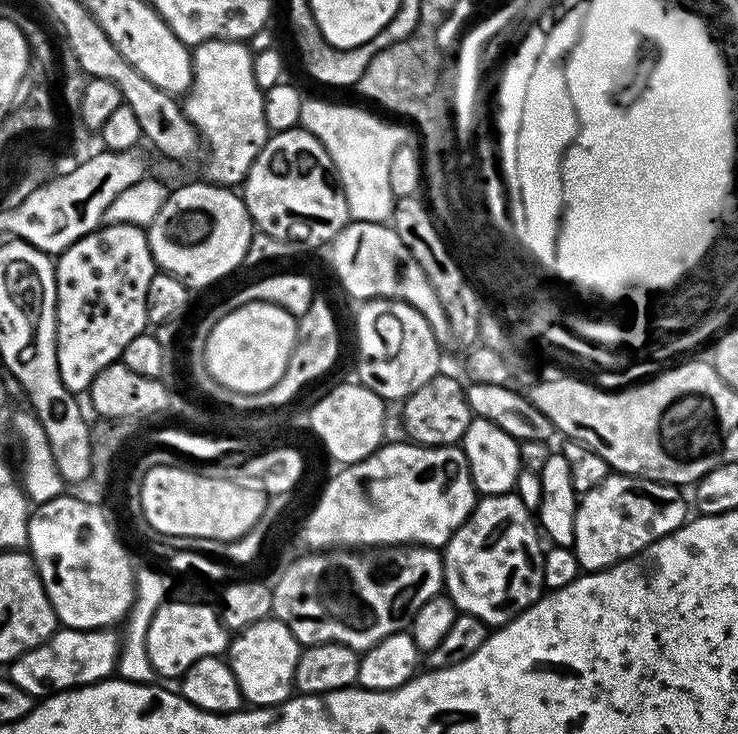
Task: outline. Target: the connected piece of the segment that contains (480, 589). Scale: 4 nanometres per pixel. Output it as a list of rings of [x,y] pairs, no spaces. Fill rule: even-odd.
[[[500,492],[497,496],[485,495],[472,509],[468,519],[448,539],[443,549],[444,580],[448,583],[447,595],[465,616],[482,618],[489,626],[503,626],[524,612],[535,600],[544,595],[544,554],[540,548],[541,533],[537,521],[528,513],[524,500],[517,494]]]

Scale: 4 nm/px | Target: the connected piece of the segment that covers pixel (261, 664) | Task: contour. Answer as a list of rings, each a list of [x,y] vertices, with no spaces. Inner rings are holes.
[[[275,618],[253,620],[249,628],[239,629],[231,637],[226,663],[236,675],[241,697],[249,705],[271,706],[282,704],[293,695],[301,651],[301,641],[287,624]]]

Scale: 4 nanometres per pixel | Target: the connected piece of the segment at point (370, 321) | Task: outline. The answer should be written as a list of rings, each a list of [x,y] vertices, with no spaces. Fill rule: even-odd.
[[[377,298],[375,300],[365,300],[359,305],[360,313],[356,316],[356,340],[360,343],[360,352],[364,356],[369,356],[372,360],[380,360],[385,356],[386,360],[382,361],[378,370],[364,372],[358,376],[358,382],[364,388],[374,391],[379,397],[386,402],[402,402],[414,391],[421,386],[426,386],[431,378],[441,373],[442,366],[442,346],[436,342],[426,318],[401,300],[385,300]]]

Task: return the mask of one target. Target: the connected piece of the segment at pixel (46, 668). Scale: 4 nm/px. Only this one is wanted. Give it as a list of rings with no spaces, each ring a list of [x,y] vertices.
[[[61,627],[47,642],[26,650],[26,654],[7,665],[7,677],[32,698],[43,698],[53,690],[109,679],[115,673],[112,671],[116,668],[116,655],[120,652],[110,633],[108,630]]]

